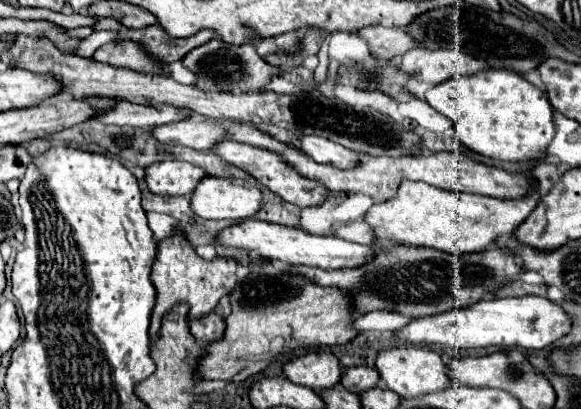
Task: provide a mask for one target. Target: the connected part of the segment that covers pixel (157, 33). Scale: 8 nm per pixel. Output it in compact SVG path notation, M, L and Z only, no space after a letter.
M151 25L151 27L143 27L143 29L131 29L125 33L125 37L121 35L117 39L143 41L143 45L147 45L147 49L151 49L151 53L155 53L157 57L163 57L163 61L171 63L171 61L179 61L185 53L189 53L197 45L207 43L213 37L215 37L215 29L203 29L191 37L175 39L175 37L167 35L161 25Z

